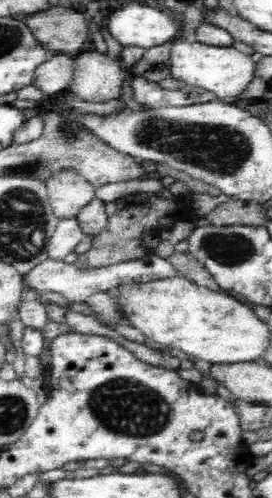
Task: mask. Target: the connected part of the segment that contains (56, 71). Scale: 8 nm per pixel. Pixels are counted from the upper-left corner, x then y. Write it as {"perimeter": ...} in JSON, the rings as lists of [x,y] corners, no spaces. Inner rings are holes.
{"perimeter":[[[51,53],[50,57],[36,68],[33,87],[47,97],[63,94],[72,84],[75,57],[62,53]]]}

